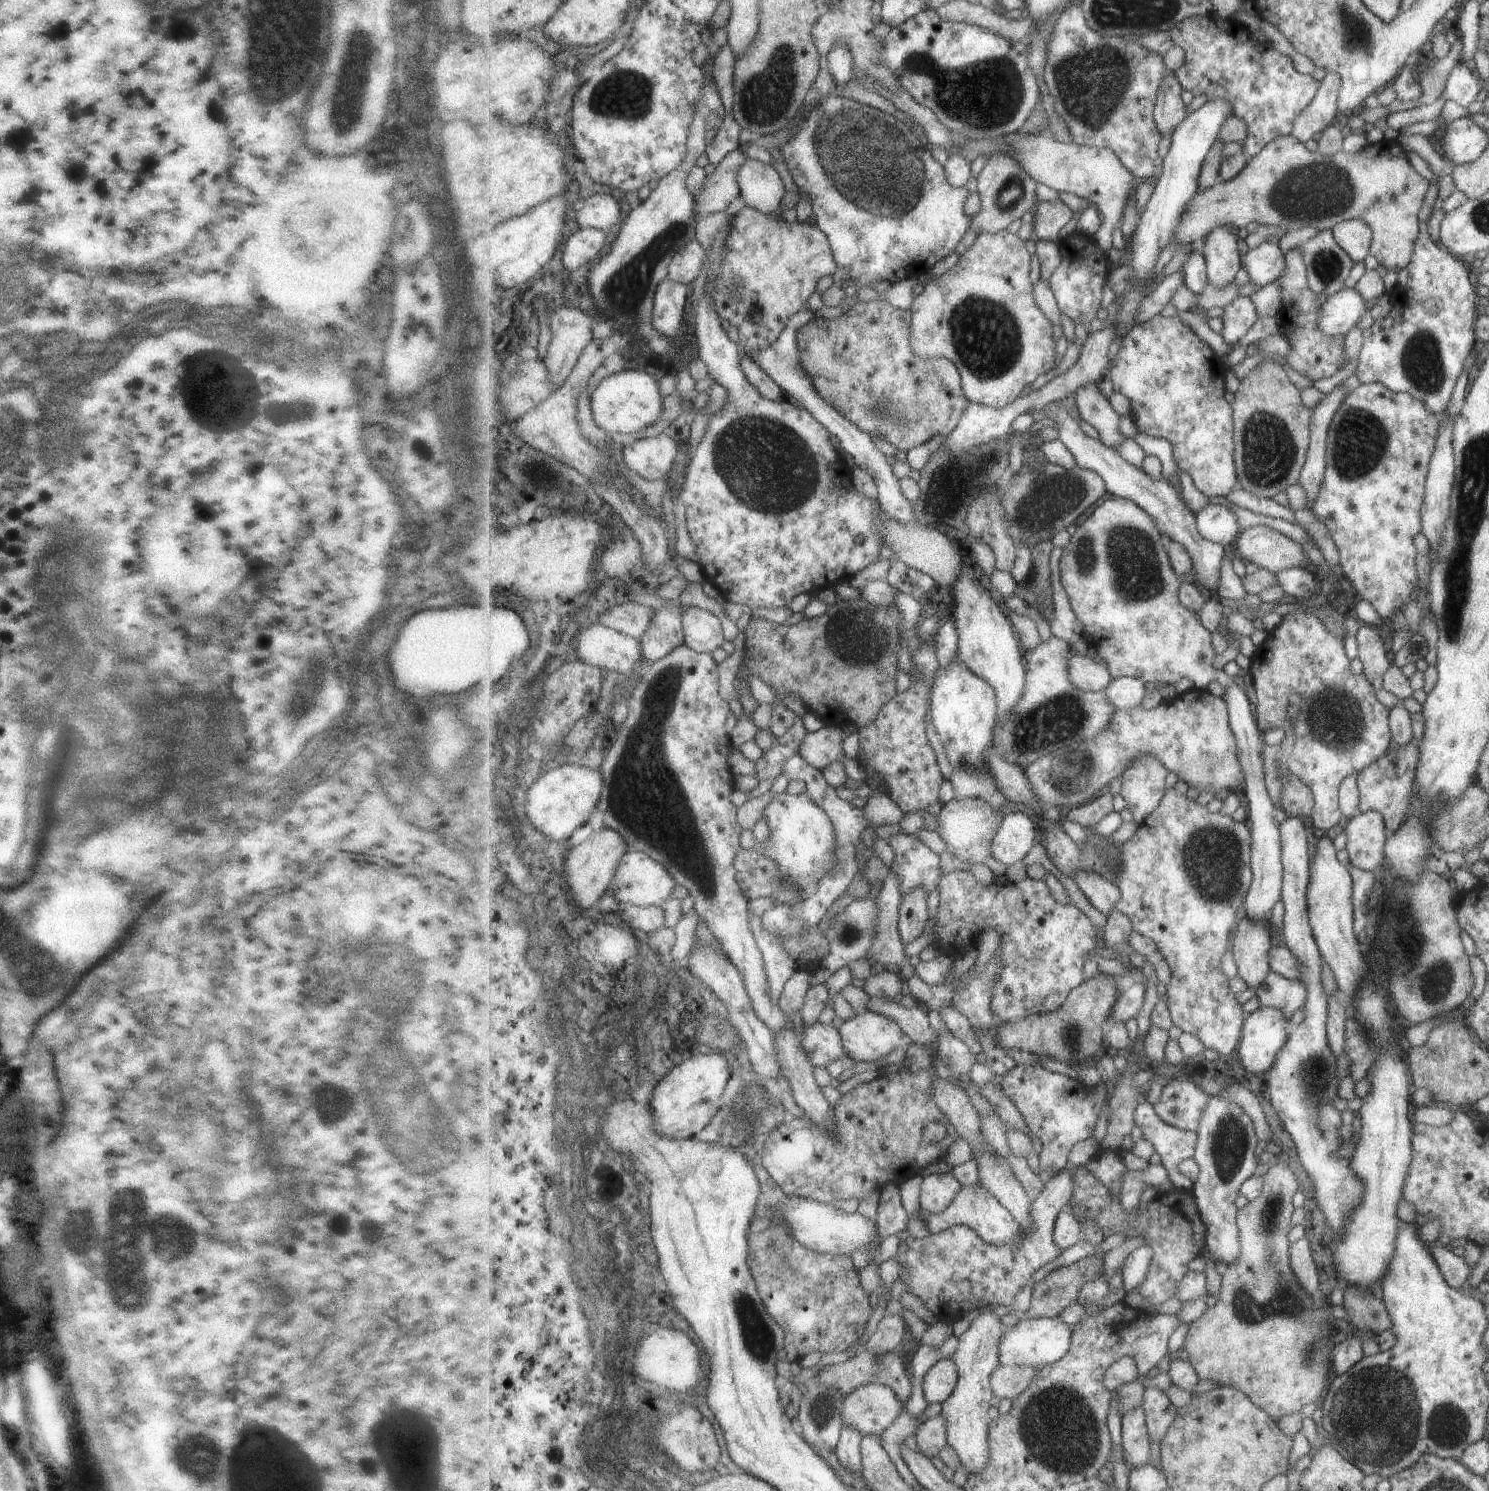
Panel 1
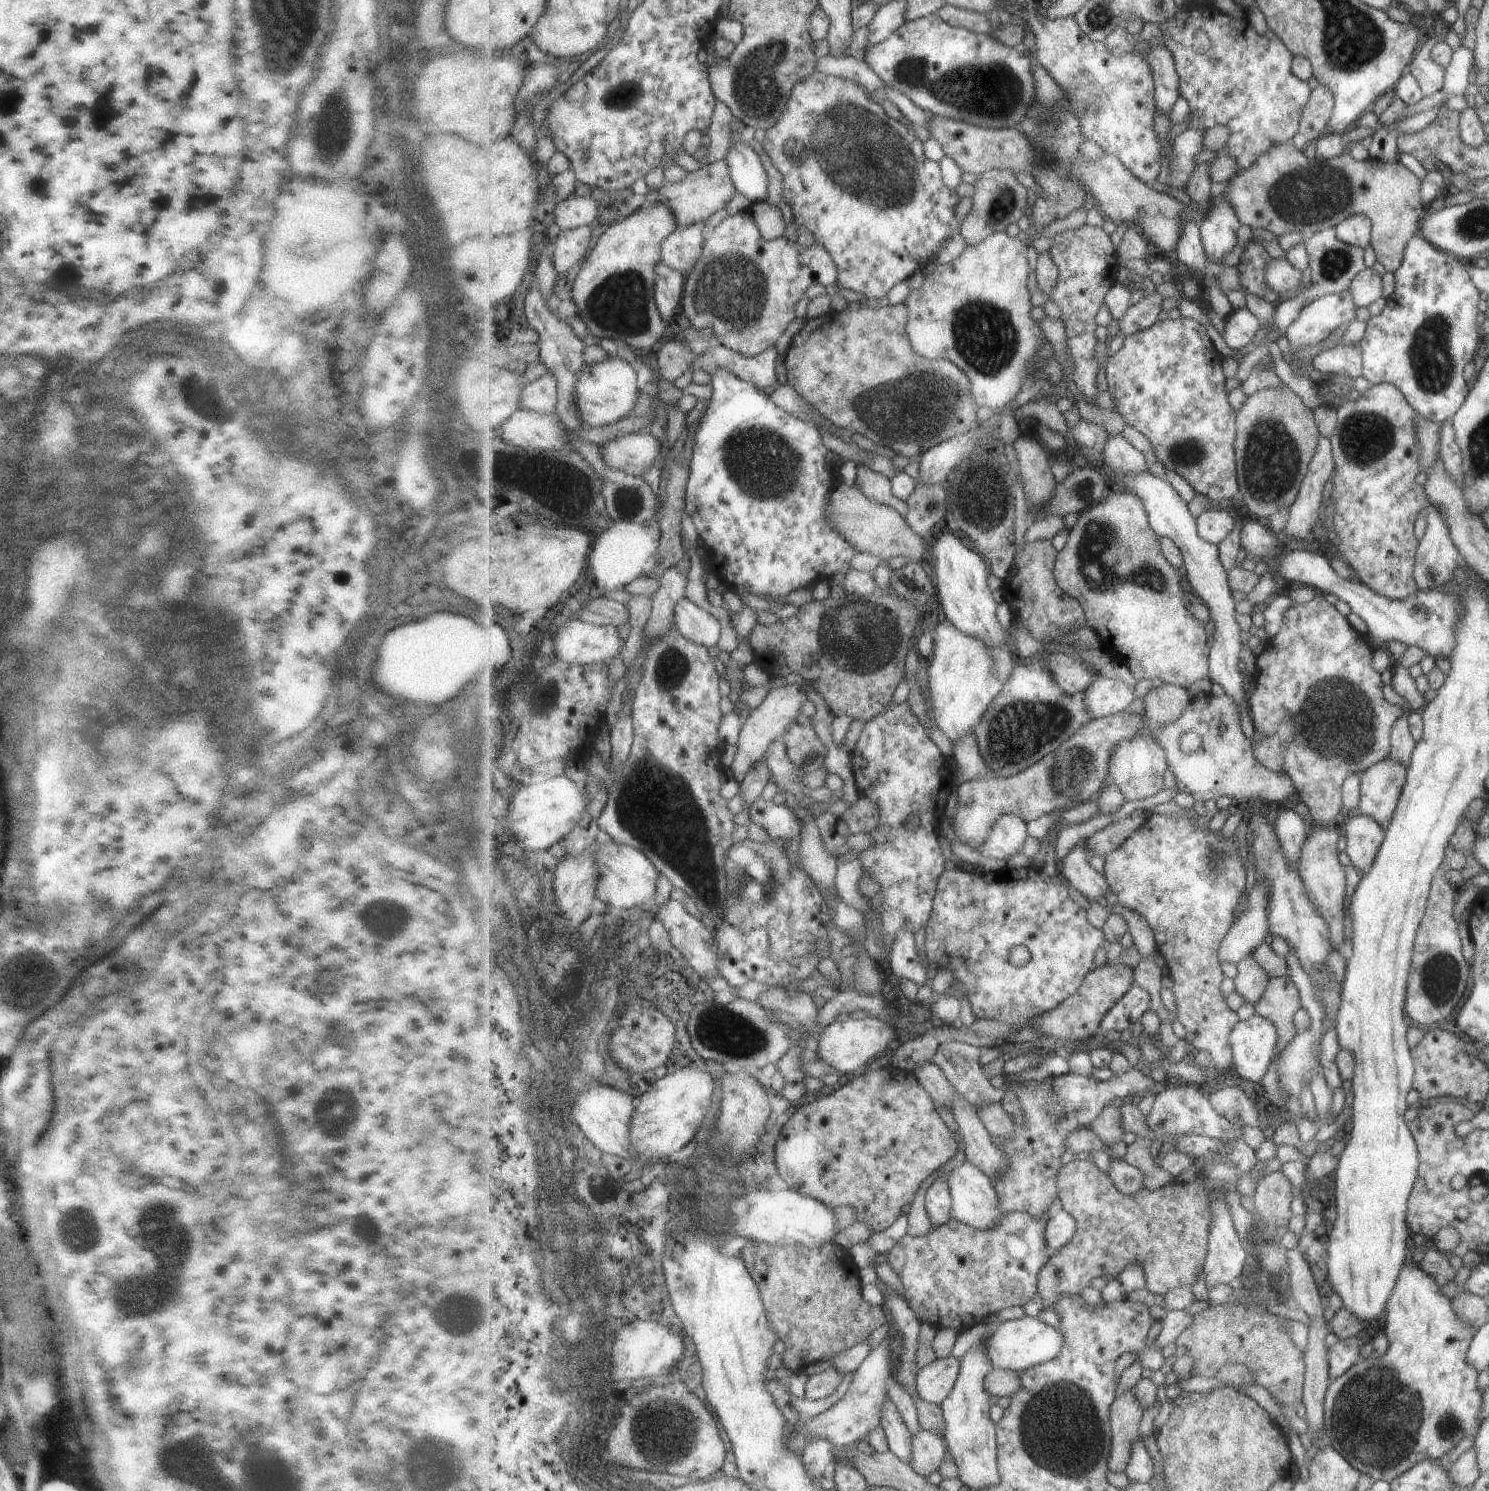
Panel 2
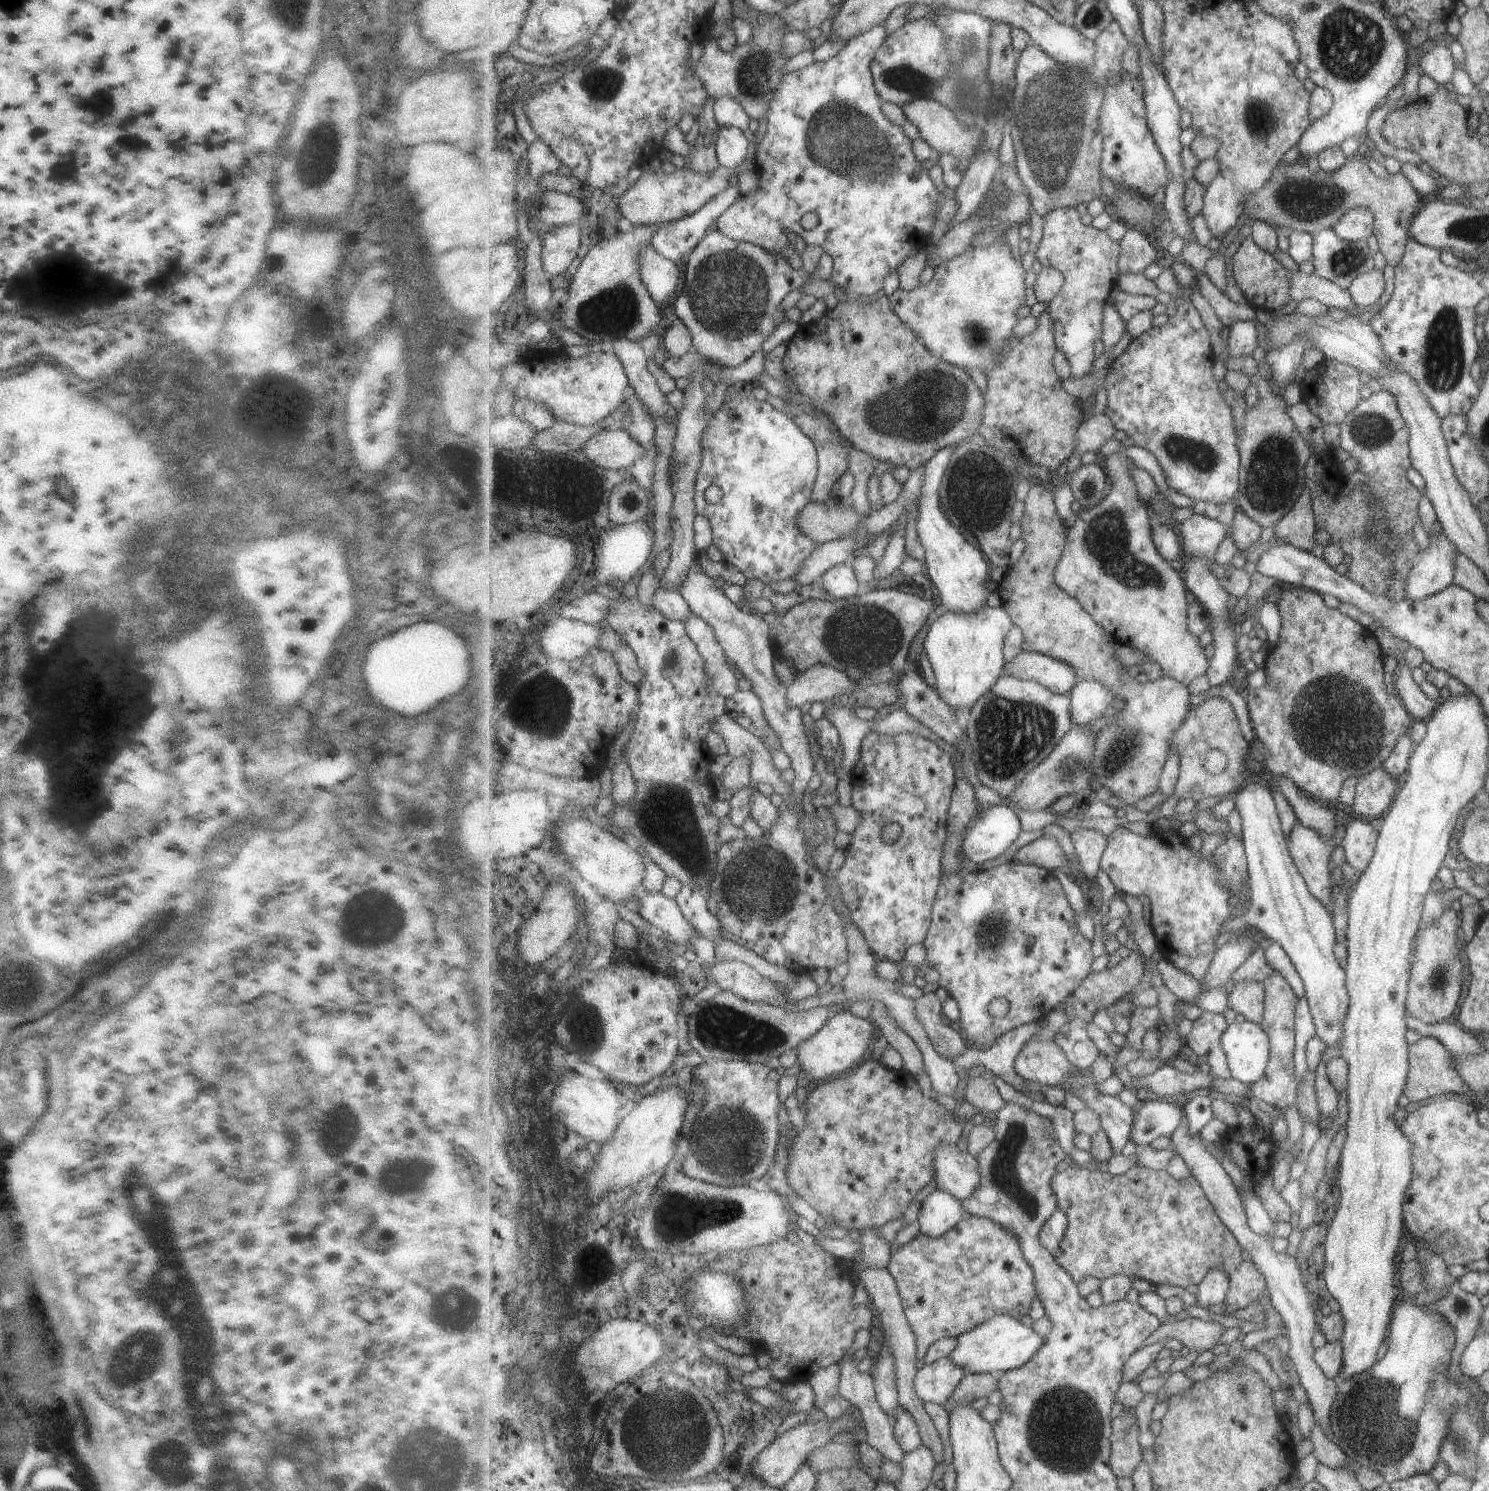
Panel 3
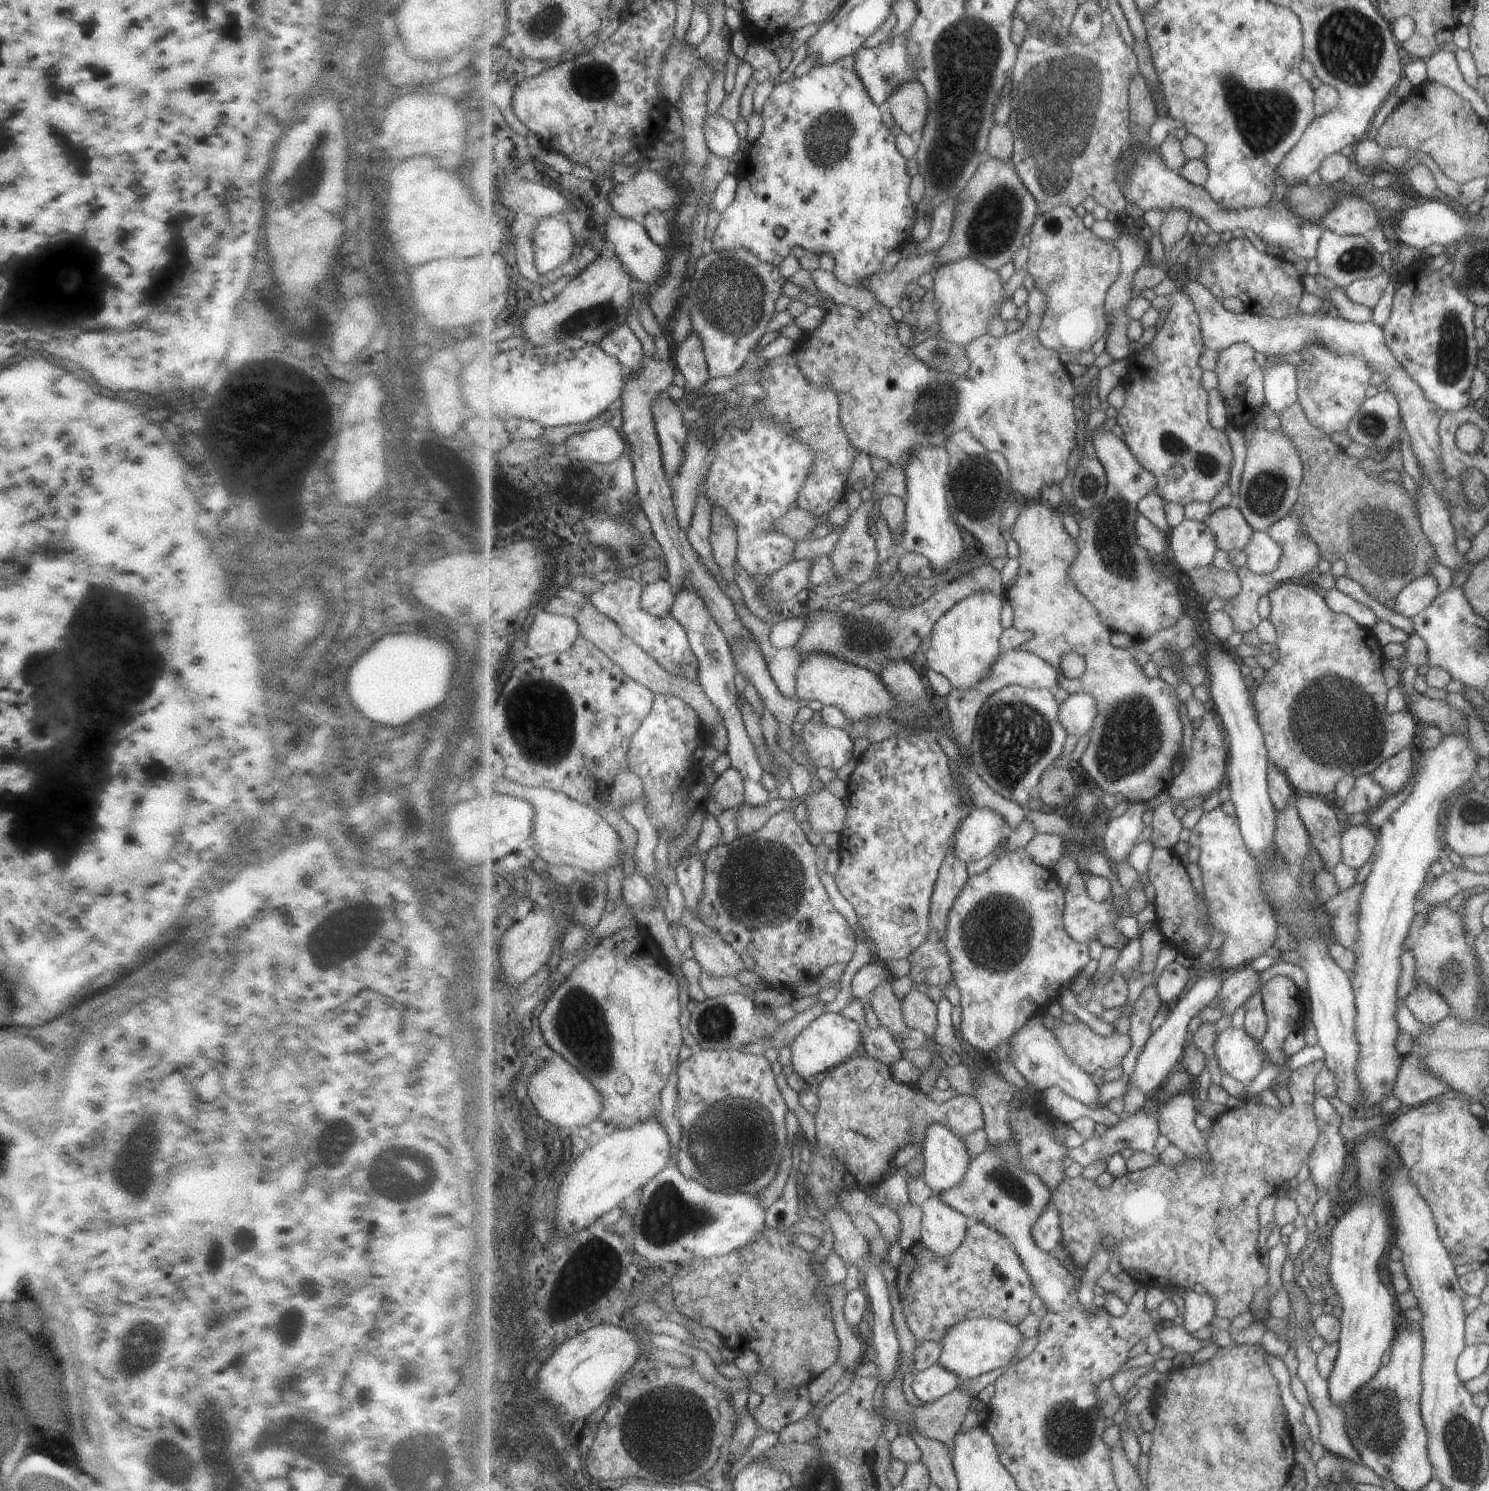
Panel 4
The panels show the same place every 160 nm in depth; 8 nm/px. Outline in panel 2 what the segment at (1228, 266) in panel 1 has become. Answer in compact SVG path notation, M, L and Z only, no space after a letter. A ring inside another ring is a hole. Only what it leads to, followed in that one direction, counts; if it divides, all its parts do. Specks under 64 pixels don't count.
M1213 198L1207 217L1201 222L1200 231L1208 260L1222 263L1227 252L1237 244L1237 230L1242 222L1230 200Z

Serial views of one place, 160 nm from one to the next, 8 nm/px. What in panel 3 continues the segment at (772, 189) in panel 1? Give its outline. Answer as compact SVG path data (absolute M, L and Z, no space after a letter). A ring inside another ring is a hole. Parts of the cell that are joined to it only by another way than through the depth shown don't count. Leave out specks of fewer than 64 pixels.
M720 126L717 130L716 155L723 167L740 171L752 166L752 143L743 131L736 126Z

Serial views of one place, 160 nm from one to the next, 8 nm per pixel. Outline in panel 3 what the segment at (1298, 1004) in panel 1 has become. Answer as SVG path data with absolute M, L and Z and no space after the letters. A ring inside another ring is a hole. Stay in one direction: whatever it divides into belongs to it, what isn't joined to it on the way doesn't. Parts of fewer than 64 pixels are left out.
M1273 971L1273 974L1269 975L1264 983L1266 997L1264 1000L1264 1022L1261 1025L1268 1032L1271 1040L1272 1055L1264 1077L1251 1085L1251 1096L1283 1109L1290 1106L1298 1107L1296 1100L1299 1096L1297 1089L1300 1084L1296 1077L1294 1052L1296 1049L1296 1008L1299 997L1295 994L1289 981L1280 972Z

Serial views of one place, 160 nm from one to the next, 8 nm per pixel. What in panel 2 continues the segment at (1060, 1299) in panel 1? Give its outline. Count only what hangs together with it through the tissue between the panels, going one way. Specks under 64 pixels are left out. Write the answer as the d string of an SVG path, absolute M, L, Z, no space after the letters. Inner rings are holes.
M1075 1159L1061 1167L1058 1198L1061 1199L1062 1208L1075 1217L1076 1235L1041 1269L1038 1292L1046 1308L1053 1309L1054 1304L1065 1295L1079 1295L1095 1278L1117 1279L1133 1263L1144 1268L1145 1288L1151 1293L1166 1295L1175 1287L1197 1282L1208 1255L1208 1238L1213 1222L1209 1192L1199 1180L1169 1183L1153 1190L1143 1186L1134 1195L1128 1195L1122 1193L1111 1177L1092 1160Z

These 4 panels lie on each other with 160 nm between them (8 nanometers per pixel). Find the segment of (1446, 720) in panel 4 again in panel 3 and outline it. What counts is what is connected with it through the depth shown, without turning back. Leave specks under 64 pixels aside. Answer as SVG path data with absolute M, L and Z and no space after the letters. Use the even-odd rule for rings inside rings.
M1402 658L1397 662L1399 670L1397 670L1397 675L1393 676L1397 695L1401 697L1404 707L1415 720L1425 722L1436 709L1439 700L1427 698L1421 692L1419 685L1411 678L1410 668Z

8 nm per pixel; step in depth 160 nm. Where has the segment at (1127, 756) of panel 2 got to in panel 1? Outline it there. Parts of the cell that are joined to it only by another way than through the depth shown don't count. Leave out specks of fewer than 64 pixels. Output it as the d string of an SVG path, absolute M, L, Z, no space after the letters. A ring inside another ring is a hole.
M1141 755L1122 772L1120 794L1130 804L1133 818L1143 824L1167 792L1165 780L1170 770L1153 755Z

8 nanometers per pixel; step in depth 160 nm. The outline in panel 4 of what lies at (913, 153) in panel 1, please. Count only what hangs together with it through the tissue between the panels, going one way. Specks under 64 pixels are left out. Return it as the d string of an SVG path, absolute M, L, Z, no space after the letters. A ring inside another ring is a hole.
M856 54L842 57L841 60L830 65L817 64L802 77L791 76L784 83L774 85L768 99L765 100L762 109L764 117L764 129L751 145L744 150L744 170L739 176L737 192L733 202L719 214L719 224L711 238L709 246L715 249L747 249L760 261L777 265L793 252L795 246L812 251L819 256L823 253L831 253L835 257L835 276L846 285L866 288L866 280L877 274L883 266L885 257L905 242L911 241L911 230L915 226L915 206L913 200L907 196L908 186L911 186L911 177L907 172L907 161L897 148L897 136L891 132L891 128L881 122L883 114L878 104L869 96L864 82L856 71Z

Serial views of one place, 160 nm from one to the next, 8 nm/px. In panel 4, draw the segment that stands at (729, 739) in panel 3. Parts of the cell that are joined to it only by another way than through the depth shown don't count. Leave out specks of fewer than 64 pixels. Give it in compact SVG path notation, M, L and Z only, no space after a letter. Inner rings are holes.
M591 601L584 604L574 616L580 626L580 634L589 642L597 645L605 654L608 654L628 677L644 684L647 688L653 689L657 695L671 695L682 698L691 708L694 708L701 715L701 720L705 721L707 730L713 730L717 723L723 723L720 710L711 702L705 694L702 684L698 680L688 679L684 676L677 676L675 673L665 670L665 667L655 660L648 652L645 652L641 645L638 645L621 628L617 621L602 613Z

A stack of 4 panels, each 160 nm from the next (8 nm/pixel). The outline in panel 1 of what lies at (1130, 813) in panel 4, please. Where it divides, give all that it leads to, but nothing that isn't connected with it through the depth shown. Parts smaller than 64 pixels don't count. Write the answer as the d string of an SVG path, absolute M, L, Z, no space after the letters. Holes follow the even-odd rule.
M1169 788L1164 794L1160 805L1144 820L1139 827L1137 834L1128 840L1122 847L1123 852L1123 872L1117 878L1117 885L1121 891L1121 898L1116 904L1119 912L1125 913L1131 918L1134 932L1145 935L1156 942L1158 949L1165 955L1168 966L1172 971L1172 978L1168 985L1167 1002L1170 1006L1170 1013L1173 1017L1174 1024L1182 1028L1185 1033L1191 1033L1198 1036L1205 1044L1206 1048L1212 1048L1219 1055L1235 1053L1240 1046L1241 1031L1244 1028L1246 1015L1243 1013L1242 1004L1237 1002L1237 996L1230 987L1230 979L1221 972L1221 960L1229 948L1229 936L1235 928L1235 914L1237 908L1244 904L1248 890L1252 886L1254 872L1252 871L1252 829L1247 828L1243 822L1236 822L1231 816L1211 813L1207 810L1207 806L1200 805L1195 799L1187 798L1184 794L1177 792L1173 788Z

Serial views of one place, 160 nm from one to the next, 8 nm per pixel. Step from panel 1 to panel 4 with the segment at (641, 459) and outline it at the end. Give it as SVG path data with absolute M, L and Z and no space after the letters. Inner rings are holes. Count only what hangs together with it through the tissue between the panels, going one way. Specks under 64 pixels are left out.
M609 424L600 429L575 433L561 446L573 460L608 463L623 454L627 442L619 427L616 424Z

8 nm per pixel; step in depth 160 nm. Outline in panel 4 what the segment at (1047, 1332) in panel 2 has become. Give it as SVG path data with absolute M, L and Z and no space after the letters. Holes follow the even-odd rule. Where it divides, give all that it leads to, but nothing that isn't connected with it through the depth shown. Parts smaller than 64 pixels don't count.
M977 1317L957 1323L942 1340L943 1352L938 1362L943 1368L957 1373L961 1381L1015 1362L1015 1354L1023 1342L1020 1328L999 1319Z

